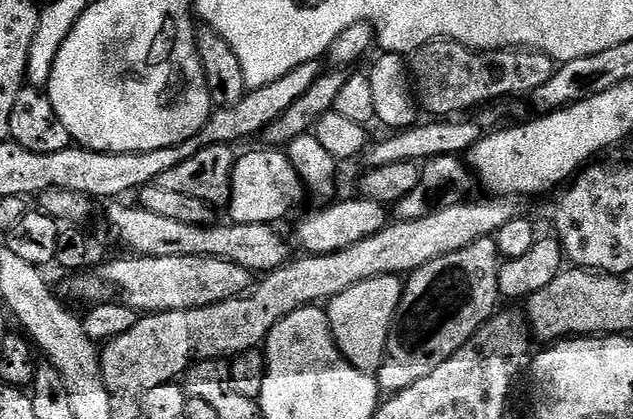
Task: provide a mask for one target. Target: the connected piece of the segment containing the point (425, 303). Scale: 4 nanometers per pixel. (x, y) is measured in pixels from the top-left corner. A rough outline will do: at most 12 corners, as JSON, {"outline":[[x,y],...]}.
{"outline":[[489,237],[407,276],[381,392],[434,373],[497,310]]}

